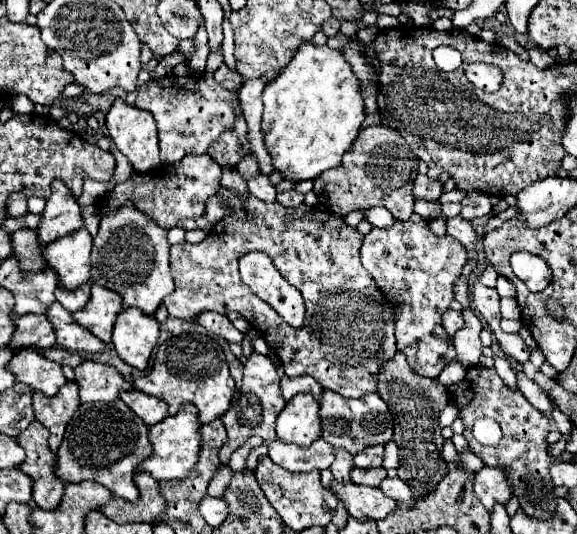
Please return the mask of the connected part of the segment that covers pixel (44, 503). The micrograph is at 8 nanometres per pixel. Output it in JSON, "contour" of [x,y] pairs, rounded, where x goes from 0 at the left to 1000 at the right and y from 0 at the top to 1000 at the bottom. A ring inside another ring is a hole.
{"contour":[[[59,787],[28,824],[45,843],[45,858],[31,876],[55,895],[55,936],[73,955],[97,955],[111,925],[111,903],[94,891],[97,854],[83,839],[83,805]]]}

